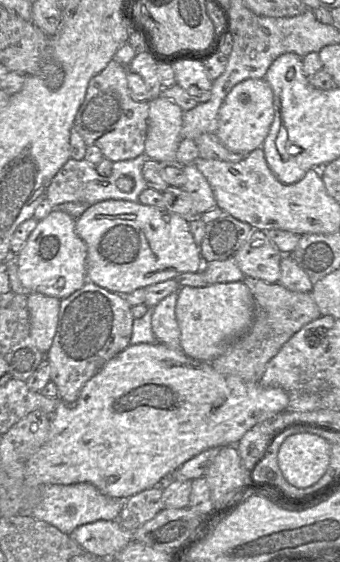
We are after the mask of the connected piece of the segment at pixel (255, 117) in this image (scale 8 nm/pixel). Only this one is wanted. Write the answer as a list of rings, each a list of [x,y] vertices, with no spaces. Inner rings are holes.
[[[247,79],[235,85],[218,111],[216,136],[229,151],[249,154],[261,148],[274,120],[273,91],[265,79]]]

